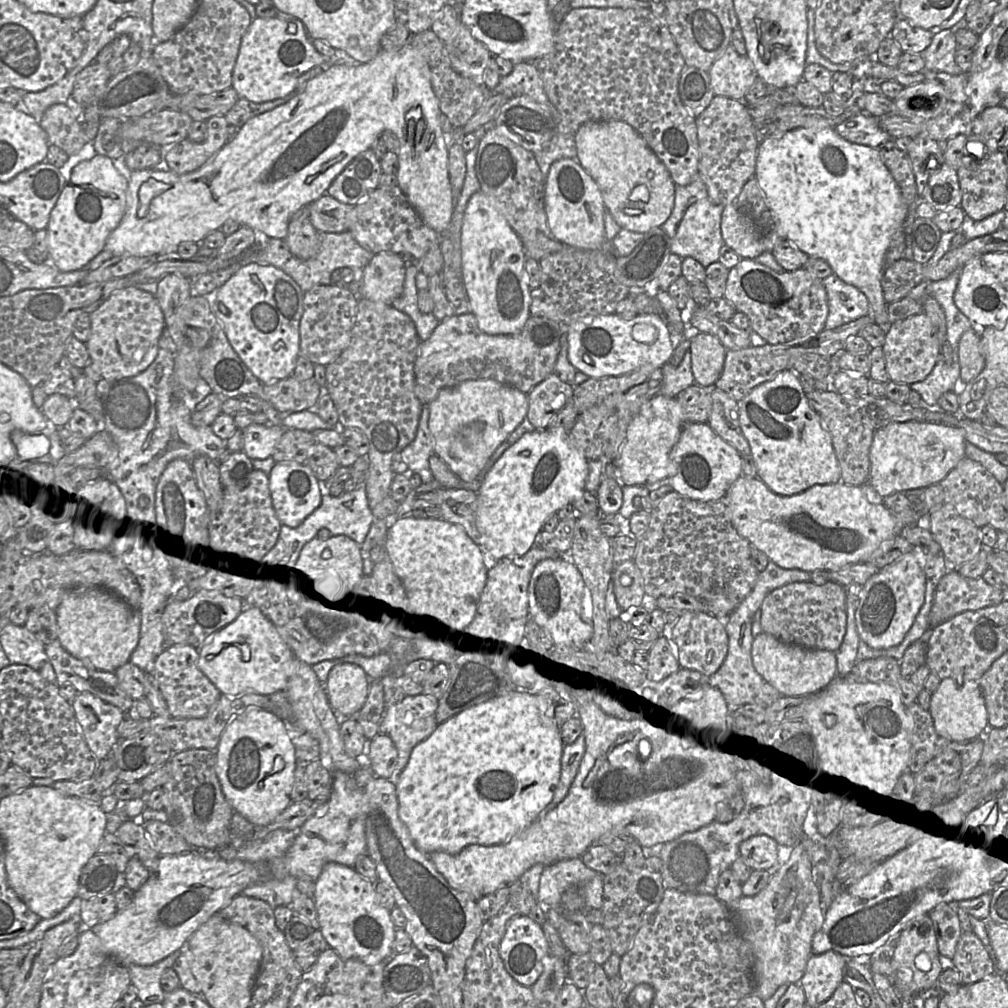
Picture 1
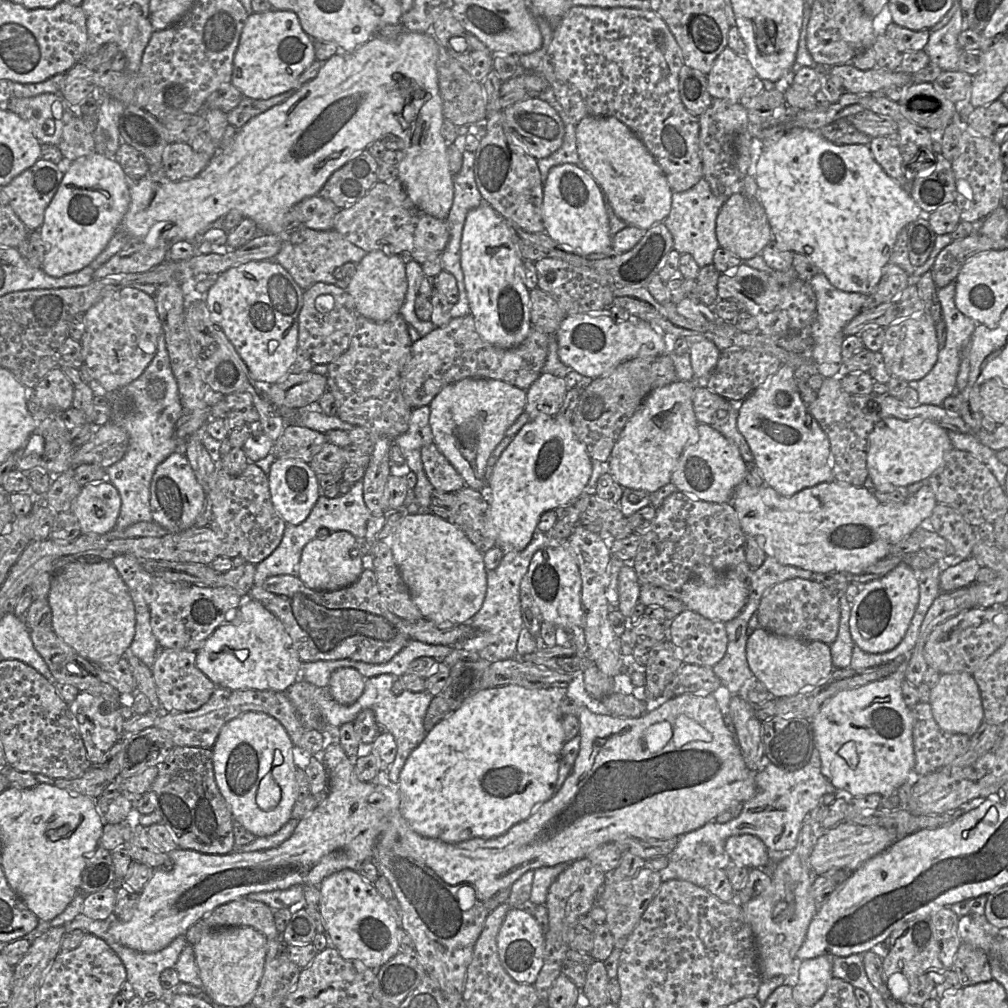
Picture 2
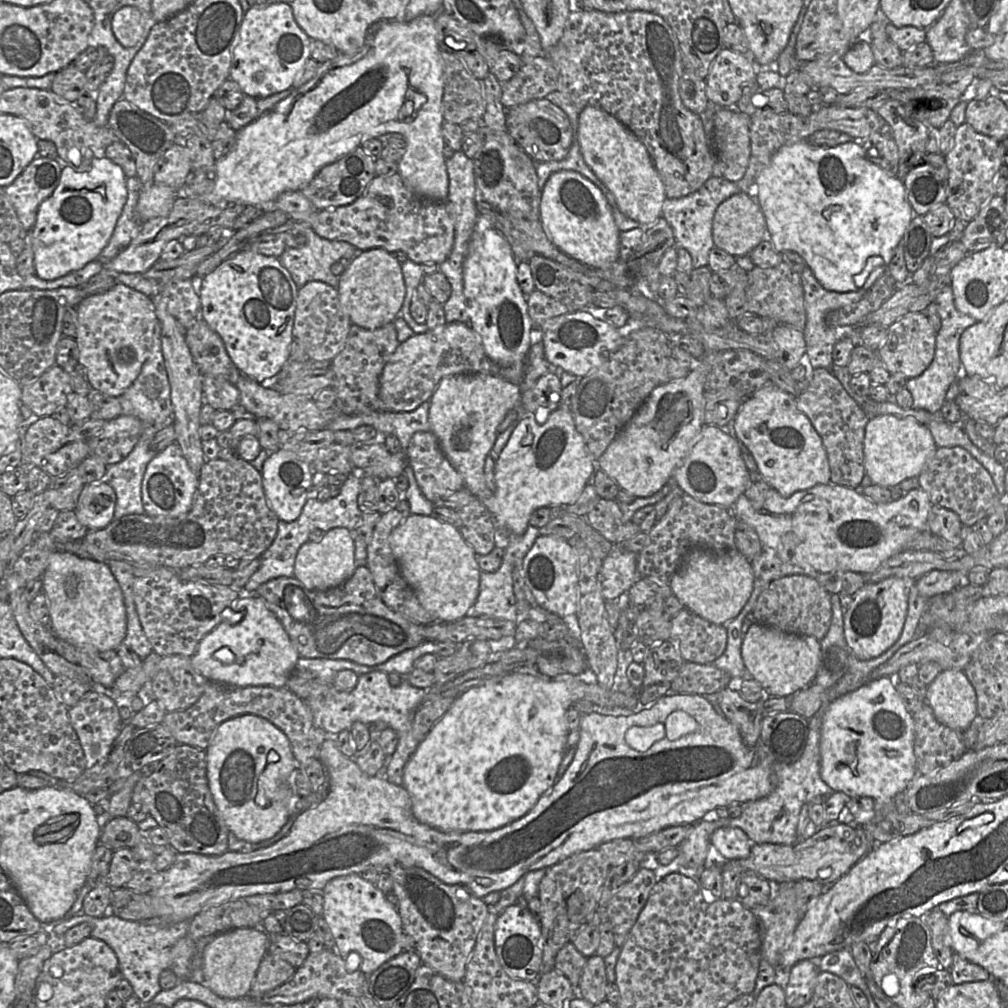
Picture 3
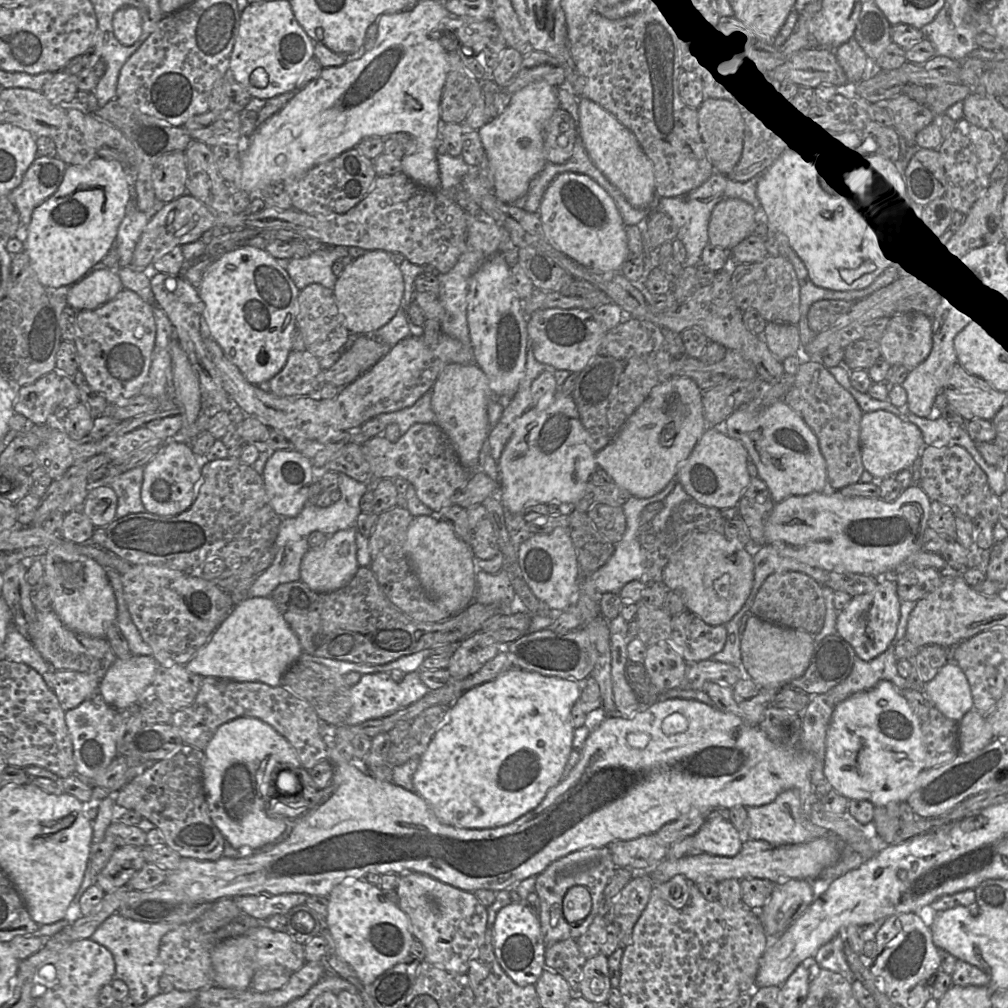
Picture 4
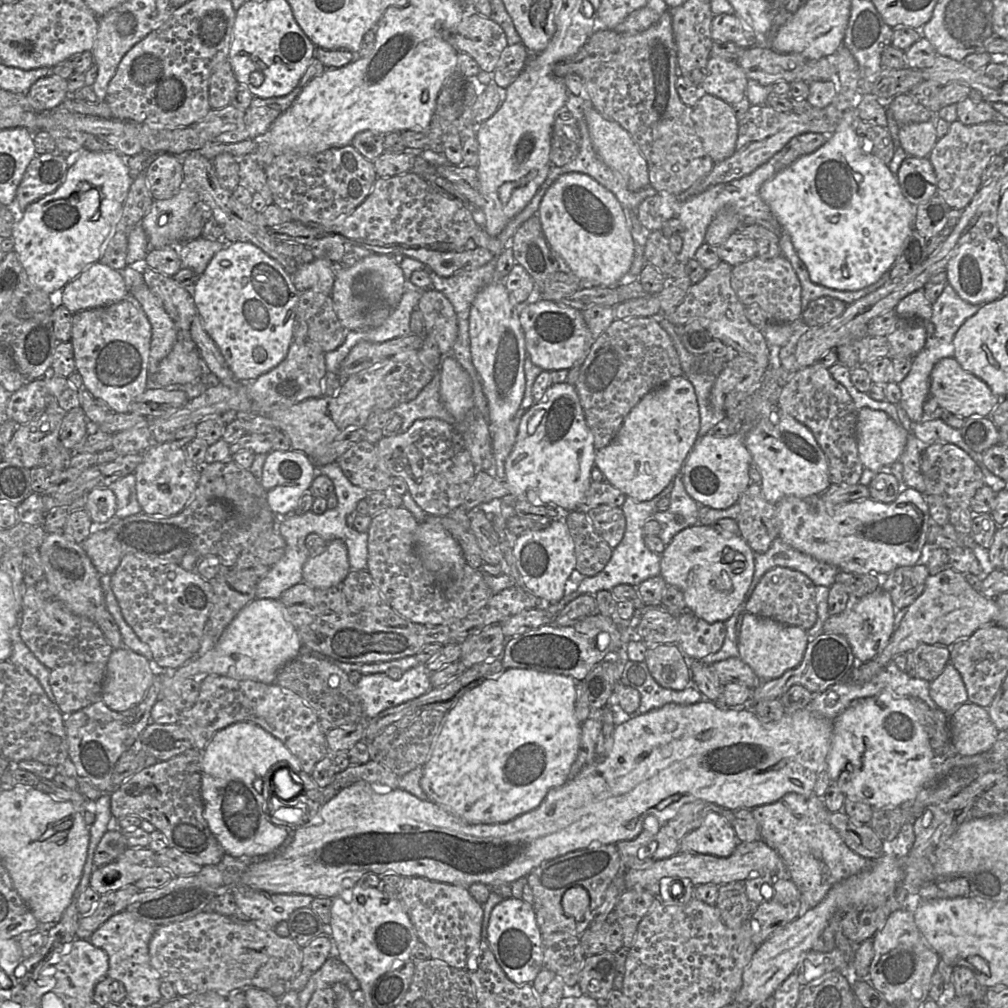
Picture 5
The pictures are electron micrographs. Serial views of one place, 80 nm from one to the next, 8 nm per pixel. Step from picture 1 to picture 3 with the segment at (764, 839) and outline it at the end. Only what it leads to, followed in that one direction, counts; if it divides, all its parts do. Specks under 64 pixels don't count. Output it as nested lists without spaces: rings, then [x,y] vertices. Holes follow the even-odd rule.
[[[720,827],[710,837],[712,853],[721,860],[745,859],[750,855],[753,844],[739,828]]]

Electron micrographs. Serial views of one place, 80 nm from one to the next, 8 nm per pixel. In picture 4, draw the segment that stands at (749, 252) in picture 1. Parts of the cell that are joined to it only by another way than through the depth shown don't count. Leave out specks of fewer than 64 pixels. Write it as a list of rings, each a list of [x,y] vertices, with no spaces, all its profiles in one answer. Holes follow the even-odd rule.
[[[728,198],[718,203],[710,217],[709,242],[731,250],[741,241],[756,233],[760,221],[757,210],[739,198]]]

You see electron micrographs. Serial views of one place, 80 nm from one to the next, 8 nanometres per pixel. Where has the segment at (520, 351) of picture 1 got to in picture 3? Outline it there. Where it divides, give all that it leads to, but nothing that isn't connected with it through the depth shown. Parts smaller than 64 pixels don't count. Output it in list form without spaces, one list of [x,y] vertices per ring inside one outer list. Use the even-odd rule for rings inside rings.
[[[448,323],[422,334],[414,334],[399,344],[386,362],[379,379],[379,397],[385,411],[409,412],[430,400],[442,378],[451,375],[487,373],[520,385],[525,363],[503,366],[485,352],[481,337],[467,324]]]

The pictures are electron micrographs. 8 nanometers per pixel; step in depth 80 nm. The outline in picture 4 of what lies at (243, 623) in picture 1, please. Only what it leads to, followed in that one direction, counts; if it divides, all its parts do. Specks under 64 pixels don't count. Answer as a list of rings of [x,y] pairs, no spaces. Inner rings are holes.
[[[247,595],[211,635],[208,642],[185,664],[188,671],[204,677],[238,682],[261,682],[271,687],[281,685],[285,672],[296,663],[302,648],[270,597]]]

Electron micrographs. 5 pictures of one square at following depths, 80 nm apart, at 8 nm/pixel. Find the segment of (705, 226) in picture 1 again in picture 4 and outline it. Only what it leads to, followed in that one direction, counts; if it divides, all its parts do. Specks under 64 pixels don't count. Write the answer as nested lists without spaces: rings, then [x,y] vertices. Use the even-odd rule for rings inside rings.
[[[714,172],[698,188],[675,197],[658,198],[654,208],[666,213],[677,225],[678,235],[686,248],[686,260],[684,266],[695,266],[701,260],[704,247],[709,243],[708,227],[711,213],[714,207],[721,201],[728,198],[739,198],[751,204],[758,212],[760,220],[763,220],[763,209],[757,197],[757,183],[760,175],[753,177],[746,182],[737,182],[728,176]]]

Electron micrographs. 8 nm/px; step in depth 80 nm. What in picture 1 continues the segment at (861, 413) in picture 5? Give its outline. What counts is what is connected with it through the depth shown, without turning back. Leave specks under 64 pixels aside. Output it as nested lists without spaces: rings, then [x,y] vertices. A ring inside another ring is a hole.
[[[893,422],[875,431],[870,448],[869,481],[886,497],[897,492],[940,483],[966,456],[962,429],[931,422]]]

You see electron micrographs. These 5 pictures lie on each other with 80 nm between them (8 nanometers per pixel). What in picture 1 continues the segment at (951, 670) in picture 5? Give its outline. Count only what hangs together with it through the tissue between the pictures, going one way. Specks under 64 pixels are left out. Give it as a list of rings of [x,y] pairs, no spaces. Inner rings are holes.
[[[952,678],[942,679],[931,694],[929,712],[937,734],[951,742],[967,743],[983,737],[989,727],[985,702],[977,681],[958,685]]]

